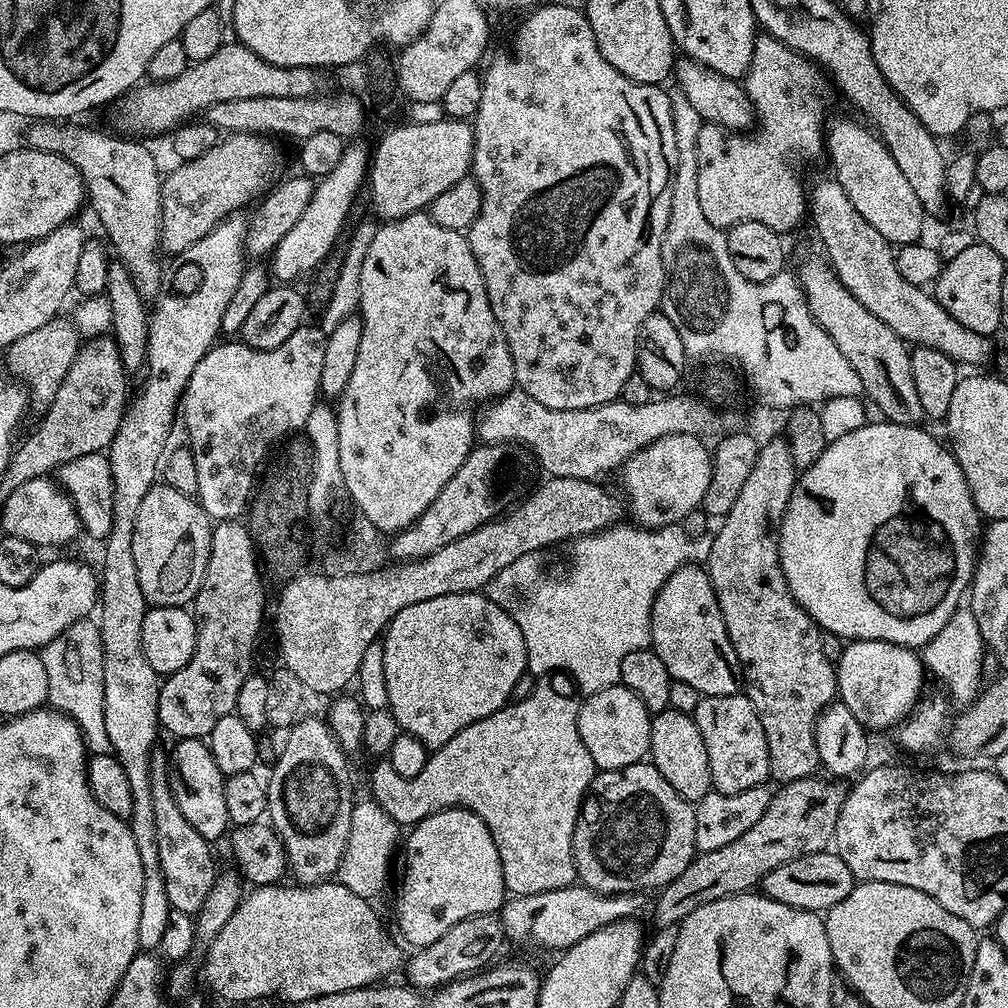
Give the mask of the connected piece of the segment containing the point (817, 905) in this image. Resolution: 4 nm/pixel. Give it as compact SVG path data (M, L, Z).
M825 850L806 854L802 858L794 858L794 862L786 862L761 880L758 888L763 895L774 898L774 902L782 902L786 906L794 906L807 912L827 913L829 908L838 906L846 894L857 884L856 875L842 862L835 850Z

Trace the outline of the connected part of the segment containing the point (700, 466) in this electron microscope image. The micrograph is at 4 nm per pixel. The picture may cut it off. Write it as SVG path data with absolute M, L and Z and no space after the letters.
M666 434L666 438L658 438L650 442L638 454L634 454L625 464L620 465L618 477L624 487L623 499L626 508L632 511L632 516L637 525L642 528L665 528L671 524L680 524L691 514L695 508L699 509L704 502L706 486L710 486L712 473L712 454L707 444L699 436L690 434Z

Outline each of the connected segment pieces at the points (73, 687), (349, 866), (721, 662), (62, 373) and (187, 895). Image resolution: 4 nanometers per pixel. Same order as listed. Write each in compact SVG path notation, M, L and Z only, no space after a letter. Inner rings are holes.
M88 618L74 622L66 630L62 630L58 638L44 645L40 657L42 666L46 666L48 704L75 722L84 735L87 751L91 755L111 753L112 746L107 740L103 713L104 659L99 627Z
M357 799L352 805L346 848L334 873L338 883L346 886L346 890L354 890L358 898L375 901L375 896L388 884L388 867L392 864L392 850L395 846L397 849L401 839L400 832L402 836L401 825L396 824L394 818L390 818L390 814L386 814L386 810L382 810L382 806L378 806L375 800Z
M693 562L683 564L658 590L652 607L652 651L662 658L666 670L673 680L687 682L694 686L701 696L721 696L722 694L734 694L744 687L744 671L738 662L738 654L728 637L726 622L722 618L722 610L718 606L718 598L714 594L714 586L710 582L707 571Z
M57 318L46 322L46 326L38 326L38 330L18 338L18 342L14 342L6 352L7 367L26 385L31 407L35 411L37 408L40 414L48 409L50 402L54 402L54 394L58 394L58 386L62 386L62 378L66 378L66 370L70 370L82 343L75 323L64 319Z
M156 750L152 753L150 786L153 790L155 829L158 838L158 857L161 858L161 876L165 880L166 897L173 913L185 912L188 918L195 917L196 911L206 902L206 894L216 881L218 869L212 857L213 845L186 822L178 802L174 802L168 785L168 756Z

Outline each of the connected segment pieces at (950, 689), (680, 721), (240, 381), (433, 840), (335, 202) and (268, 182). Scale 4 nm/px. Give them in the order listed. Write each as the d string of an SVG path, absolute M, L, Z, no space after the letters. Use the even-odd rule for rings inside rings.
M959 608L939 630L931 642L924 645L921 659L925 669L936 674L945 684L948 702L953 711L964 711L973 704L982 690L982 658L986 655L978 622L968 608Z
M667 708L652 718L650 730L650 763L689 802L698 802L706 793L713 791L710 774L710 758L706 754L706 742L702 742L702 730L698 730L695 715Z
M302 323L286 342L274 349L252 349L243 342L217 342L204 355L202 362L194 366L194 374L190 374L190 382L186 382L178 412L188 431L186 447L193 454L198 474L195 499L200 501L202 510L213 522L236 520L243 512L245 515L249 511L258 473L270 456L268 451L306 426L310 410L320 396L322 357L326 354L326 332L320 326L311 328L309 324Z
M447 808L418 821L409 832L412 833L408 841L406 836L402 844L404 877L400 880L400 893L396 896L396 924L401 934L412 943L413 949L438 942L438 938L442 938L450 926L458 926L458 922L466 918L499 913L506 899L502 858L498 854L498 846L494 846L494 838L490 838L490 830L486 830L486 822L482 822L478 814L465 808Z
M356 142L345 143L344 152L338 158L338 162L334 166L334 170L330 170L328 176L321 176L315 181L312 191L312 200L306 206L306 210L298 218L298 222L294 222L294 226L290 226L290 230L278 242L278 246L270 253L270 272L273 277L276 276L280 282L296 282L299 276L307 277L324 259L326 259L337 246L336 239L340 236L340 231L344 228L344 223L348 220L348 211L352 208L352 203L356 200L356 195L360 192L360 187L365 187L368 169L370 167L370 148L364 144L352 144Z
M233 132L210 146L206 154L177 163L177 168L163 177L160 186L159 247L165 253L183 254L227 216L259 201L281 175L280 152L272 140L275 139L255 132Z

